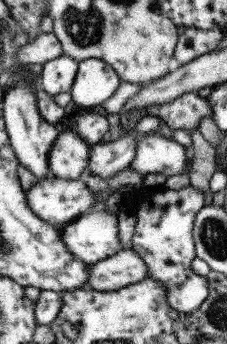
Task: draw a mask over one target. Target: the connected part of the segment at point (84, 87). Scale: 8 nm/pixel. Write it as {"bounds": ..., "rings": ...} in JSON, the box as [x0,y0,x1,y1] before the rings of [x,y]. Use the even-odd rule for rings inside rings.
{"bounds":[70,58,121,109],"rings":[[[88,58],[79,62],[70,94],[72,100],[81,108],[99,109],[104,100],[108,100],[116,92],[121,81],[106,62]]]}

